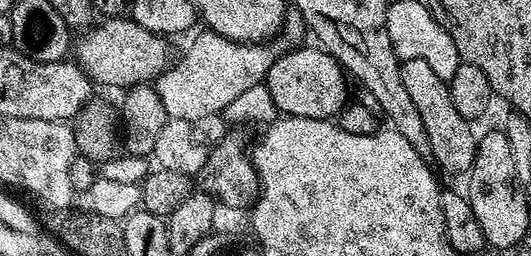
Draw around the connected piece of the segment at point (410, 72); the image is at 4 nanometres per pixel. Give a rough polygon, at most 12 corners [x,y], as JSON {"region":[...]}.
{"region":[[421,60],[400,65],[432,147],[448,172],[471,173],[477,133],[448,85]]}

